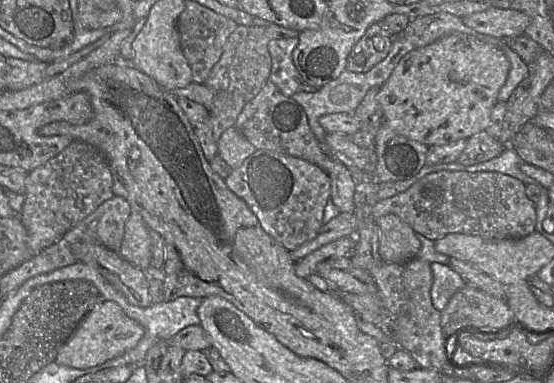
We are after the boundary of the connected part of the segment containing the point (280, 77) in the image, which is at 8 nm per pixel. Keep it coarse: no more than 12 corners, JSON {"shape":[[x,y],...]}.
{"shape":[[299,38],[274,39],[269,80],[288,97],[305,91],[293,62]]}

